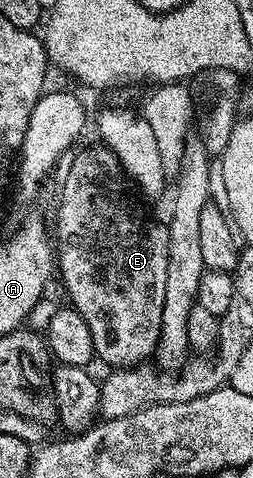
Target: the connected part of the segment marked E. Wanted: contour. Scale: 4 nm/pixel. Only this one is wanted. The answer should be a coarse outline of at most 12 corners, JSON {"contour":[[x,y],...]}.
{"contour":[[104,145],[58,195],[56,271],[107,368],[157,352],[168,233]]}

